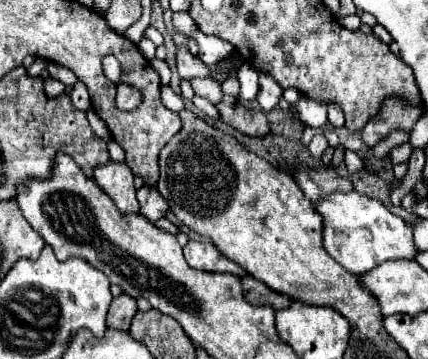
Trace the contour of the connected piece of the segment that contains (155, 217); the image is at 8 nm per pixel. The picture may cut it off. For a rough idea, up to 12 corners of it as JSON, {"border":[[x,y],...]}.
{"border":[[156,188],[138,190],[140,214],[152,224],[170,210]]}

